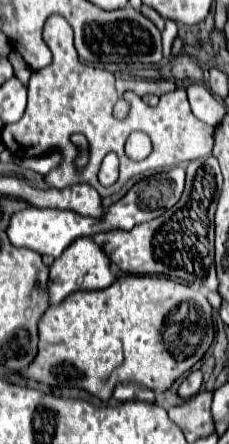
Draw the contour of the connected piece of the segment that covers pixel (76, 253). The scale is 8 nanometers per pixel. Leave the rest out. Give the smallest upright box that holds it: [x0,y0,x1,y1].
[48,237,114,305]

